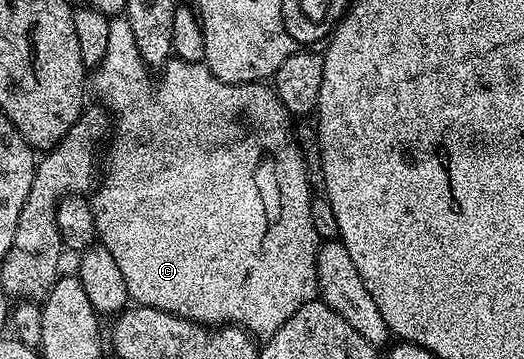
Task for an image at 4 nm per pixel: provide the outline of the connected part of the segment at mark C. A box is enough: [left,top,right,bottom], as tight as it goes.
[88,17,320,337]

